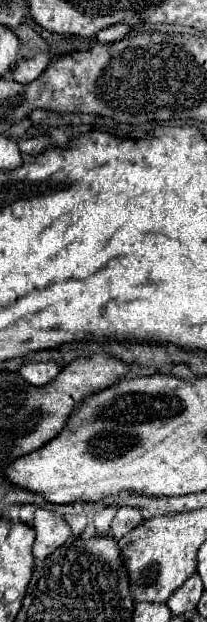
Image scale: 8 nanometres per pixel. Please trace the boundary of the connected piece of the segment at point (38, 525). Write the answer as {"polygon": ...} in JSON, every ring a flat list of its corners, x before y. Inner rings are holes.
{"polygon":[[39,508,35,512,35,544,33,544,33,556,35,560,45,560,49,554,53,554,53,550,57,550,59,546,65,544,65,540,71,536,71,530,67,526,67,522,57,516,51,510]]}

